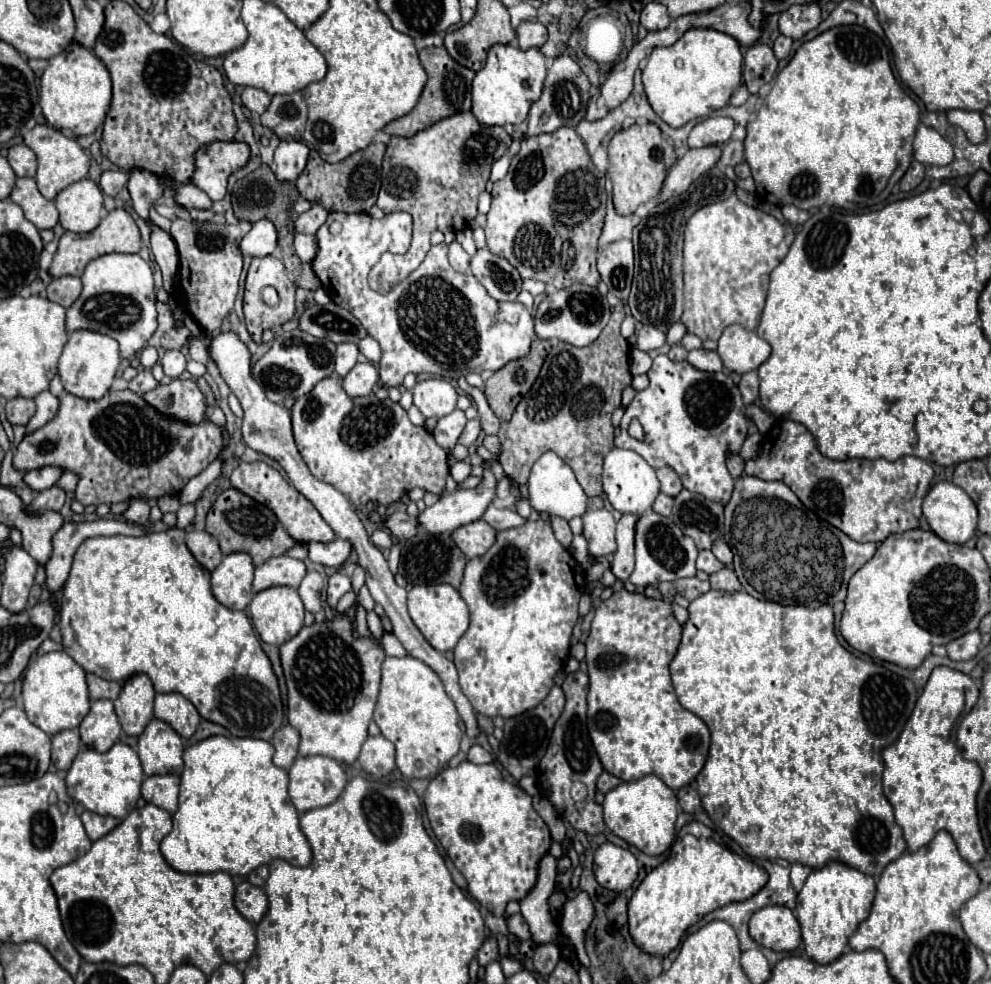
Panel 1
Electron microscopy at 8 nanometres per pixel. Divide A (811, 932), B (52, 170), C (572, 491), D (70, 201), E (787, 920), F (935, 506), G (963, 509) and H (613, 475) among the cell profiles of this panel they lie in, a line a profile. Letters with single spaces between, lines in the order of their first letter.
A
B
C
D
E
F G
H

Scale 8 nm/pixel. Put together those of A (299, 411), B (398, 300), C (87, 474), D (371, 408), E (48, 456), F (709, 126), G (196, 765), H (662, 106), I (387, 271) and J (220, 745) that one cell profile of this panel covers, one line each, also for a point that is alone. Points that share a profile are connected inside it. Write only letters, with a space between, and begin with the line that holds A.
A D
B
C E
F
G J
H
I

